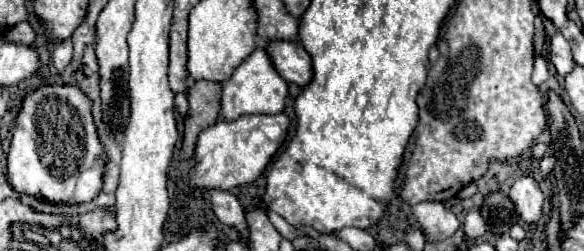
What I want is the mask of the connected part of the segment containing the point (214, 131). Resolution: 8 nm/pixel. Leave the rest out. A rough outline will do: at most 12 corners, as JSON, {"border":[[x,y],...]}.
{"border":[[287,114],[219,118],[199,134],[193,188],[255,182]]}

